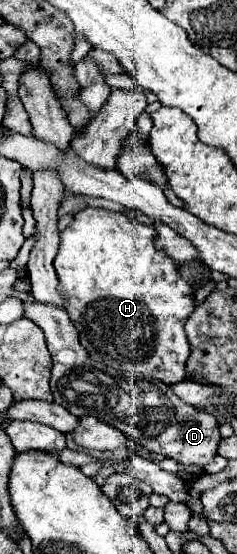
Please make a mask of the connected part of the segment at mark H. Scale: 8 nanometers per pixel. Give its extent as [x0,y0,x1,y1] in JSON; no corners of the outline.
[54,208,194,384]

